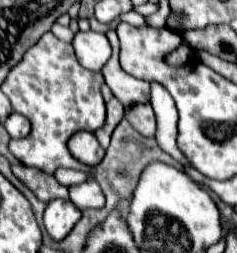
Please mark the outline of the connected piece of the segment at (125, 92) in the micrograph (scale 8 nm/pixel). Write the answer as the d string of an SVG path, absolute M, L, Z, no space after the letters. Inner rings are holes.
M109 30L106 36L112 47L112 55L103 66L105 84L111 88L115 98L121 100L123 106L131 106L137 102L149 102L149 82L143 82L131 74L127 74L119 66L119 39L115 30Z

